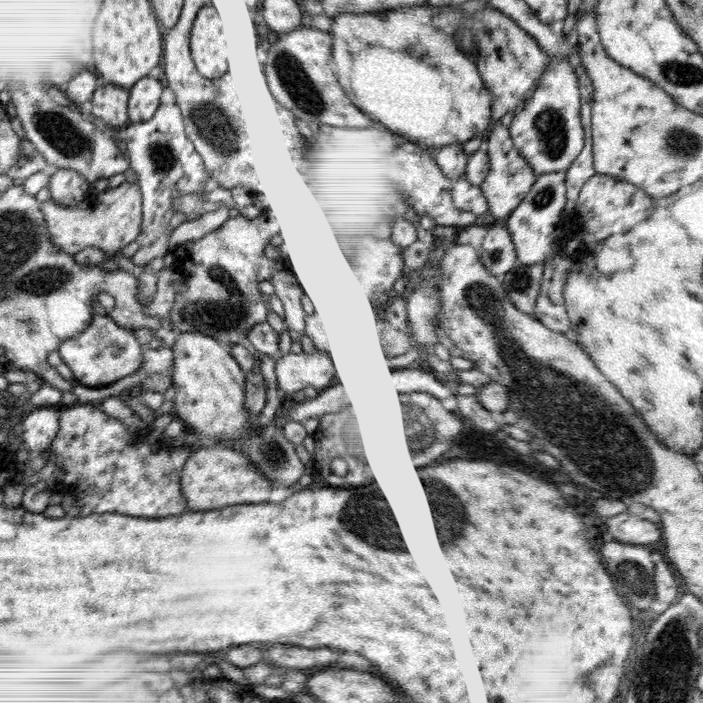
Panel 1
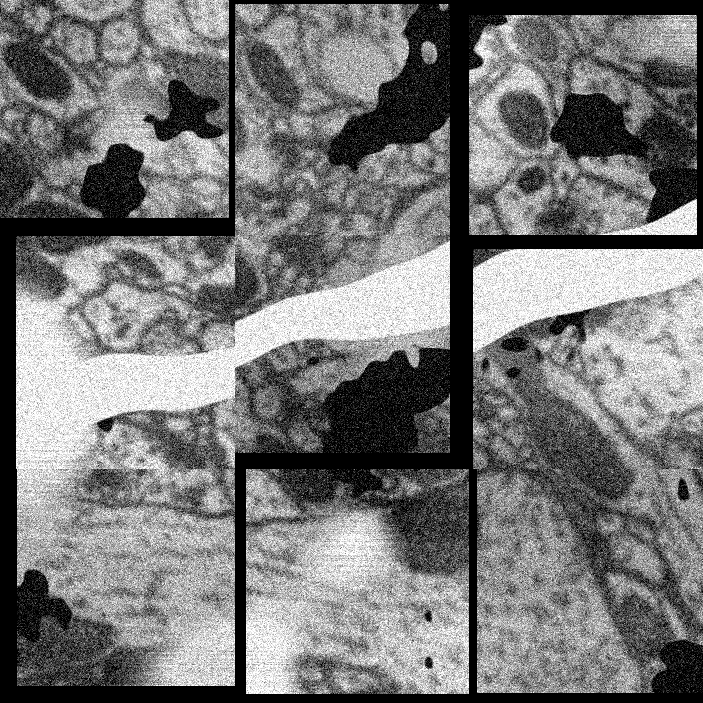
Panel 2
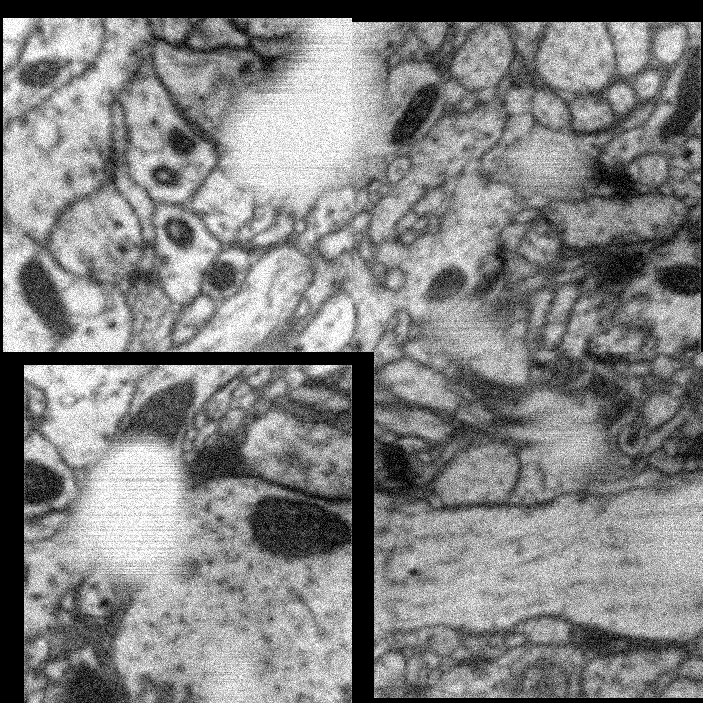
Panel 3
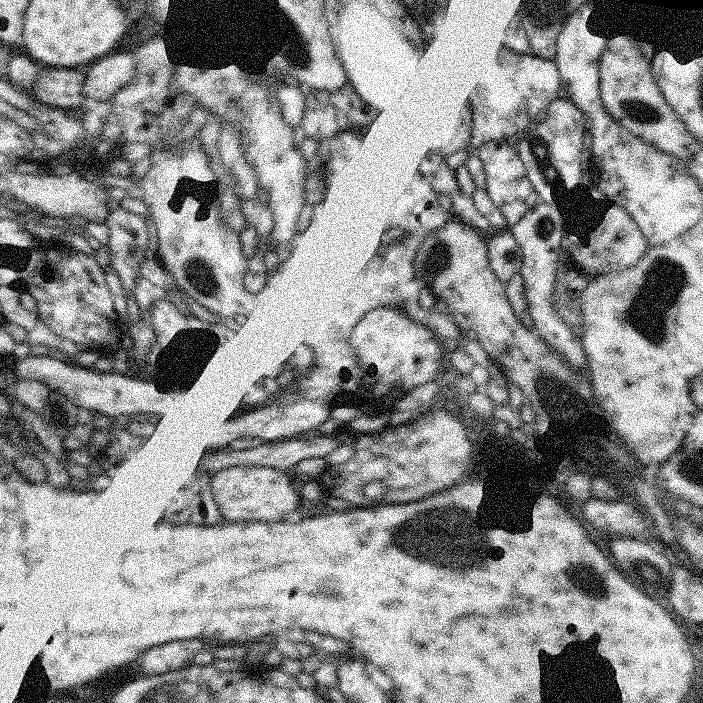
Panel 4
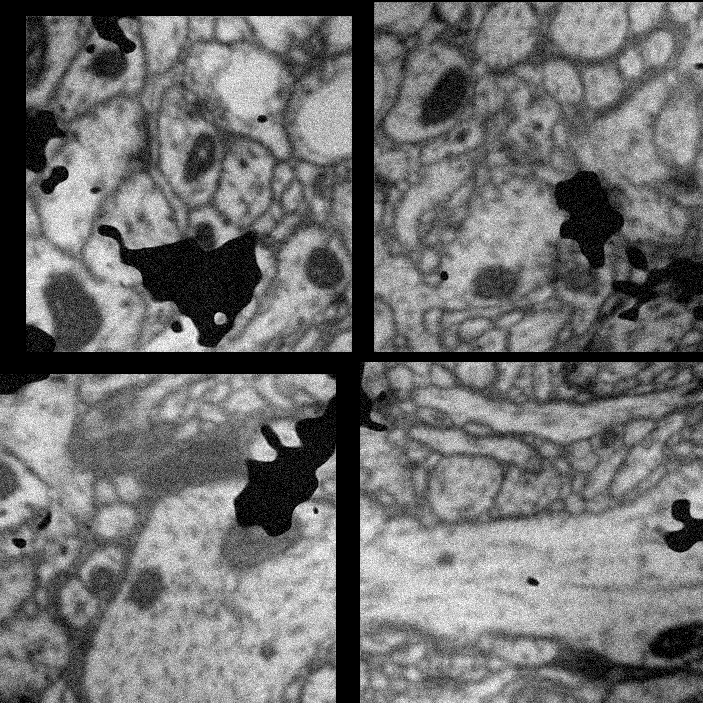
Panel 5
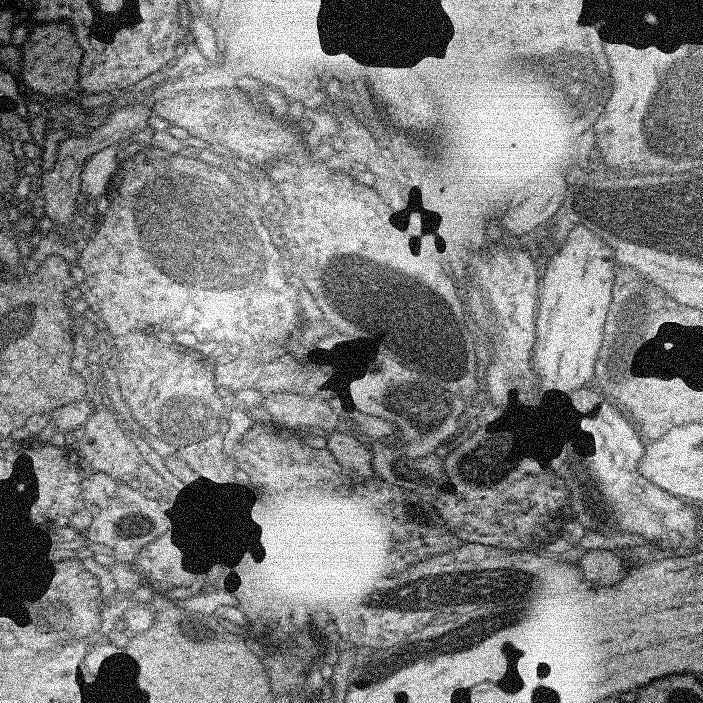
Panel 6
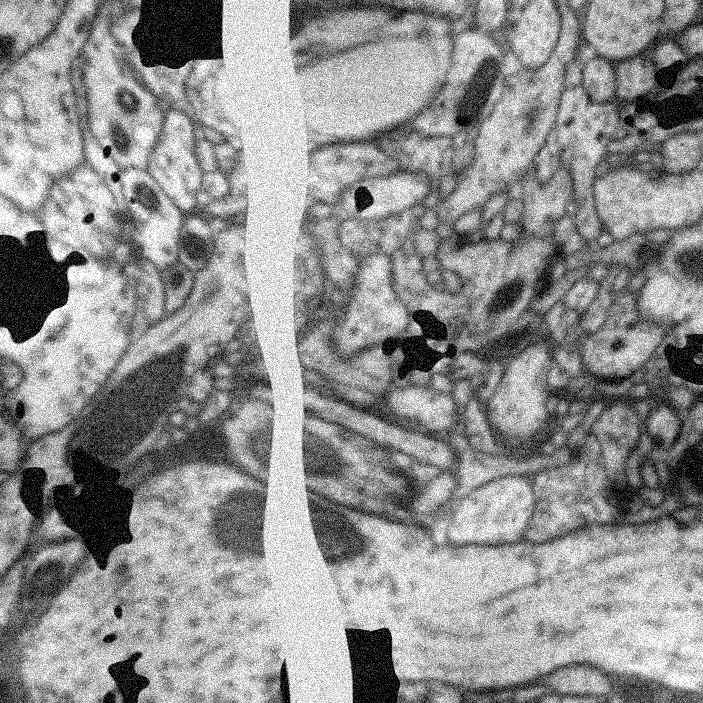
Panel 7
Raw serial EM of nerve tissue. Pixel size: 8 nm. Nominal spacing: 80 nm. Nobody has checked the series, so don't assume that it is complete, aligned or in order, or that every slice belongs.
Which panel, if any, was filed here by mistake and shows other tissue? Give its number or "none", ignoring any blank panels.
6

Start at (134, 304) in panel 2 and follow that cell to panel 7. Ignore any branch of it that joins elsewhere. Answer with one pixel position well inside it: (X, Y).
(618, 347)

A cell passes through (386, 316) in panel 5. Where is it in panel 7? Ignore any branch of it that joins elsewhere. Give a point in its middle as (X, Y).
(375, 313)

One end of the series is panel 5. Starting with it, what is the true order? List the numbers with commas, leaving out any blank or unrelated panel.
5, 4, 3, 7, 1, 2

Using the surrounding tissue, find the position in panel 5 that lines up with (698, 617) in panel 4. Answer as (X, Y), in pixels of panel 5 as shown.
(75, 625)

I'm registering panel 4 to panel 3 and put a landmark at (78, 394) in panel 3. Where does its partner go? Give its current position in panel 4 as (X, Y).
(654, 383)

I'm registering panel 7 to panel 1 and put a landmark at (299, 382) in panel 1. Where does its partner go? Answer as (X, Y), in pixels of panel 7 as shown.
(417, 413)

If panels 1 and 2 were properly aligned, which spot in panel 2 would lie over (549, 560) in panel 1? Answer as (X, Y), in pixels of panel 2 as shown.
(551, 594)

